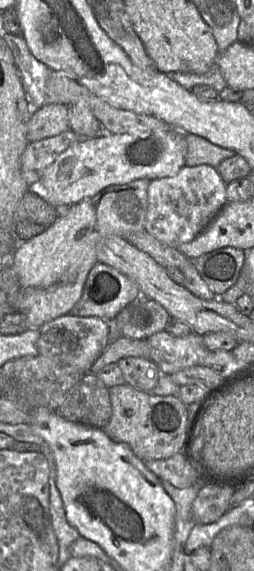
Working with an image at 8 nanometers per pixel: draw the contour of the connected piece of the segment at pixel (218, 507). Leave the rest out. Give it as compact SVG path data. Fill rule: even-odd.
M202 486L192 504L194 522L209 524L217 521L229 509L235 491L228 486Z

